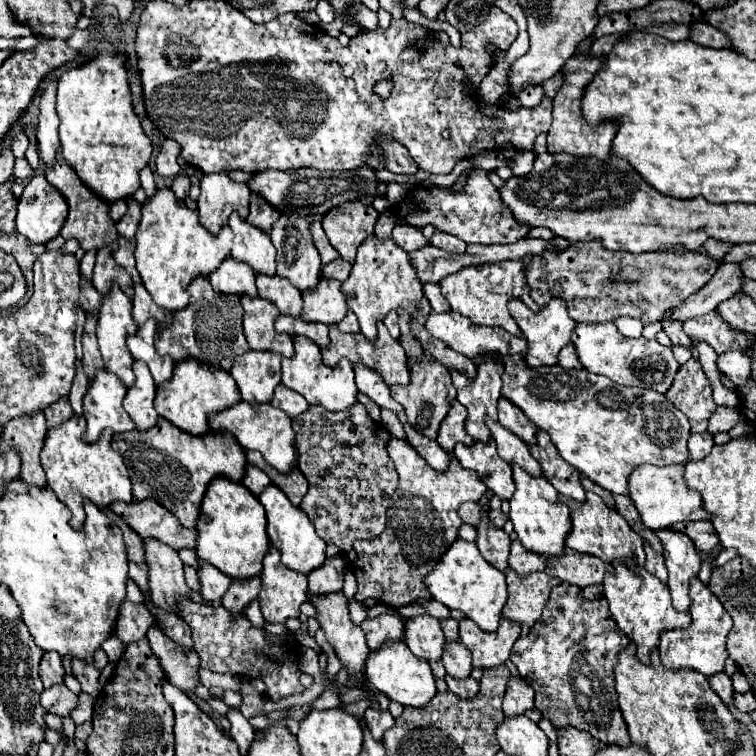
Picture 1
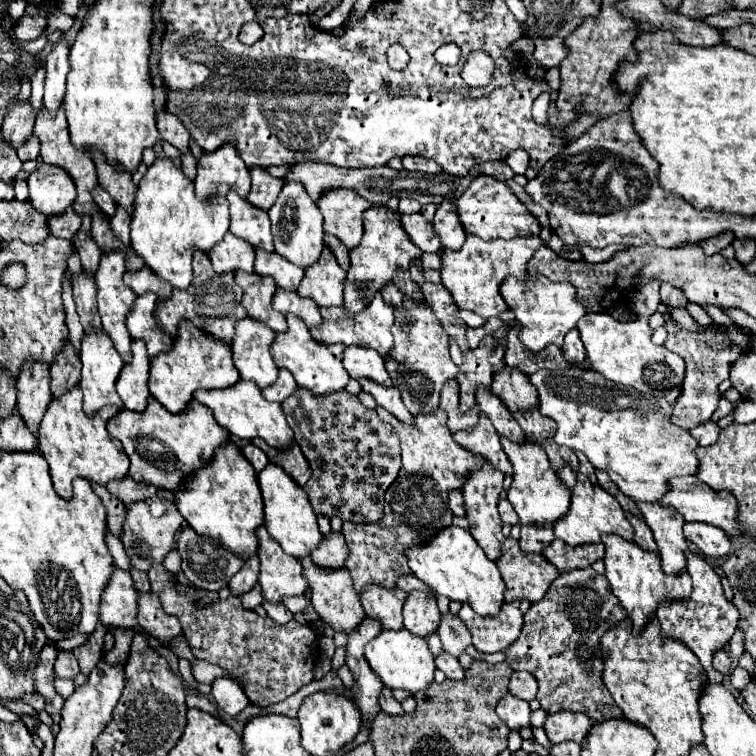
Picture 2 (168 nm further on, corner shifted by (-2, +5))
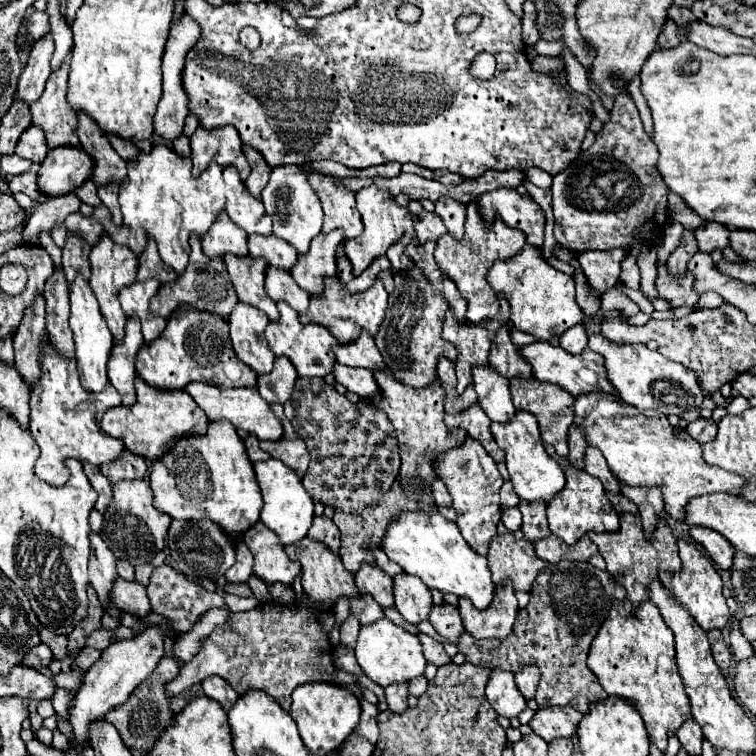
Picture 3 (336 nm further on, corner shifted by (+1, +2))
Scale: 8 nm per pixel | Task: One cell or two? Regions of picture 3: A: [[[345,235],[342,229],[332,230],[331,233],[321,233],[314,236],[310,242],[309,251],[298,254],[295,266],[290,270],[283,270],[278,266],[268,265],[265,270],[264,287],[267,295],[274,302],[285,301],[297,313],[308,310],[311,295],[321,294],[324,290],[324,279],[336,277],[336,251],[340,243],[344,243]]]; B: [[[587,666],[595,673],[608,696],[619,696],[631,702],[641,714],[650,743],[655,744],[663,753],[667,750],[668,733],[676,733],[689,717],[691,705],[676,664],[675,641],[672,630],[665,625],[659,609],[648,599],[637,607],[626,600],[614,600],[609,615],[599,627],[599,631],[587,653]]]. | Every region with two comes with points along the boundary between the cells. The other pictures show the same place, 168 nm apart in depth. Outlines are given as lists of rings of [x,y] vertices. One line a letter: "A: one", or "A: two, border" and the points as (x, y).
A: two, border (291, 271), (290, 274), (294, 281), (311, 294)
B: one

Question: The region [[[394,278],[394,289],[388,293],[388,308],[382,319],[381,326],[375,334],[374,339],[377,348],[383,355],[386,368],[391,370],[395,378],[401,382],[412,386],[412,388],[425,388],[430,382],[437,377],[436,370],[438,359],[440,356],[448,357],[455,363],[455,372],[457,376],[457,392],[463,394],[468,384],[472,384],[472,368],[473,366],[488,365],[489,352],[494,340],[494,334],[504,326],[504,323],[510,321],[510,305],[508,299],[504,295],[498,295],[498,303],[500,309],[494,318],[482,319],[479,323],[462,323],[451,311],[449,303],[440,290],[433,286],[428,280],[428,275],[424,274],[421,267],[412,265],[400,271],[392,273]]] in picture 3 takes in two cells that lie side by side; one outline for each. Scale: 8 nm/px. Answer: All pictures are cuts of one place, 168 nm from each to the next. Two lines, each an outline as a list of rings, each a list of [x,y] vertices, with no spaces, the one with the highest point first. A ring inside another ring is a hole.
[[[412,265],[392,273],[394,289],[388,293],[388,308],[374,339],[383,355],[386,368],[395,378],[412,386],[425,388],[437,377],[440,356],[456,361],[456,346],[442,337],[443,323],[449,307],[440,290],[433,286],[421,267]]]
[[[498,295],[498,303],[500,309],[494,318],[482,319],[479,323],[462,323],[457,320],[457,317],[451,309],[448,309],[443,323],[442,337],[452,342],[457,349],[457,358],[455,363],[455,372],[457,376],[457,392],[463,394],[468,384],[472,384],[472,368],[473,366],[488,365],[489,352],[494,340],[494,334],[504,326],[504,323],[510,321],[510,305],[508,299],[504,295]]]

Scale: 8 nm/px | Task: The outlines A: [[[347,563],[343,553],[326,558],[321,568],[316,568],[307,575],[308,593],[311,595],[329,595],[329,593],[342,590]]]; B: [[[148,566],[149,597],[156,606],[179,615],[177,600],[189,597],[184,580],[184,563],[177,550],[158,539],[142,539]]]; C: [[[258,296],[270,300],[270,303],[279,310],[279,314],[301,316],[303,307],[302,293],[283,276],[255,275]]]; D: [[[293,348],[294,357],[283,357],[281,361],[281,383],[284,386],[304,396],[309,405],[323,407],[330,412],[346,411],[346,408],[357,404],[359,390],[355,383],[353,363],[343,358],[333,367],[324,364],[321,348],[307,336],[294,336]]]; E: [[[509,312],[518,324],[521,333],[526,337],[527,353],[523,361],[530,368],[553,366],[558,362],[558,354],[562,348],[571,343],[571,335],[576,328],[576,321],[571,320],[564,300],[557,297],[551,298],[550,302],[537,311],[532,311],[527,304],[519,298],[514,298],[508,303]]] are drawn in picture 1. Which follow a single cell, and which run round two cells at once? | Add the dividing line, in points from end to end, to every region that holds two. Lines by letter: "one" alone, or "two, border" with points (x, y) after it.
A: one
B: one
C: one
D: one
E: one

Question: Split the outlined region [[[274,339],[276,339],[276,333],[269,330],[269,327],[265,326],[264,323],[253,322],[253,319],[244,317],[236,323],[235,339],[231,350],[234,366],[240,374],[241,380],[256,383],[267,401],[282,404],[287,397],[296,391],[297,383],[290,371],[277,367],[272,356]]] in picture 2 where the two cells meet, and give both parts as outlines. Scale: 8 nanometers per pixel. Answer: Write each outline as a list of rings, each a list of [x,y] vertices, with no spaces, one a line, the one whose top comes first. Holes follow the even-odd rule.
[[[247,317],[236,323],[231,350],[241,380],[254,382],[261,390],[274,385],[279,375],[272,356],[274,339],[276,333],[264,323],[253,322]]]
[[[279,368],[278,380],[271,387],[261,390],[261,393],[267,401],[282,404],[287,397],[290,397],[296,391],[296,388],[297,383],[293,379],[292,373]]]

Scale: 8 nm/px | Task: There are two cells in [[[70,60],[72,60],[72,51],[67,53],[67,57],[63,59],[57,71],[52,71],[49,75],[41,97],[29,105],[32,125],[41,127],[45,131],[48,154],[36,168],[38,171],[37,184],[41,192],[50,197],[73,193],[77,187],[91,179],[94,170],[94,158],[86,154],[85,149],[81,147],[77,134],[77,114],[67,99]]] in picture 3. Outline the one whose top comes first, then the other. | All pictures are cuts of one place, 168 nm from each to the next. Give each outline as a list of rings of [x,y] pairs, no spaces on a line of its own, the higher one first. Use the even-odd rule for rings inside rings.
[[[72,51],[67,53],[67,57],[63,59],[63,63],[58,67],[57,71],[52,71],[52,74],[49,75],[41,97],[29,105],[32,114],[32,125],[41,127],[45,131],[48,150],[57,149],[62,146],[72,146],[82,149],[77,134],[77,114],[67,99],[70,60],[72,60]]]
[[[62,146],[48,150],[48,154],[37,166],[37,184],[47,196],[63,196],[73,193],[77,187],[90,180],[94,170],[94,158],[85,149]]]

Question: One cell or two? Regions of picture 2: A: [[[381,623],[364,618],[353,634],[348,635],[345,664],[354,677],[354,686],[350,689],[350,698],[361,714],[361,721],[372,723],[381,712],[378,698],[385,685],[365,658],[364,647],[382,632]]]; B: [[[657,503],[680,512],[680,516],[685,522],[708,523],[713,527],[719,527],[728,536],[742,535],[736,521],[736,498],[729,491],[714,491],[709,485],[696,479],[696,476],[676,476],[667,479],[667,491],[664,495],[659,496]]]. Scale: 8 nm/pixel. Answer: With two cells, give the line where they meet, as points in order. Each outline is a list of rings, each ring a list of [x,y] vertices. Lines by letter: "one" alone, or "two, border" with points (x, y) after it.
A: one
B: one

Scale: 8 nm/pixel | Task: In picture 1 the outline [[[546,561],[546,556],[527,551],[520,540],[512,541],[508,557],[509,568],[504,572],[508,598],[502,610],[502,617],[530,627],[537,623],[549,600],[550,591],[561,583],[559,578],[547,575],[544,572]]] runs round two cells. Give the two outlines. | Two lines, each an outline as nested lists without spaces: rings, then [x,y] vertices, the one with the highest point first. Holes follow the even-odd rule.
[[[515,539],[512,541],[508,565],[519,575],[525,576],[530,575],[531,572],[544,571],[546,569],[546,561],[546,556],[527,551],[520,540]]]
[[[510,567],[504,575],[508,598],[502,610],[502,617],[532,627],[542,616],[550,591],[561,581],[544,571],[522,576]]]

